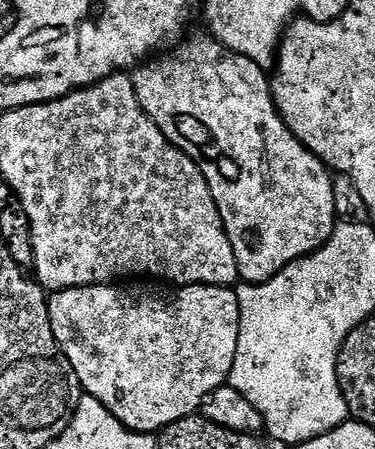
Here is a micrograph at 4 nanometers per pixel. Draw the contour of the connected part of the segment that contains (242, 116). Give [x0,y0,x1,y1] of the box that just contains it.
[132,36,339,284]

